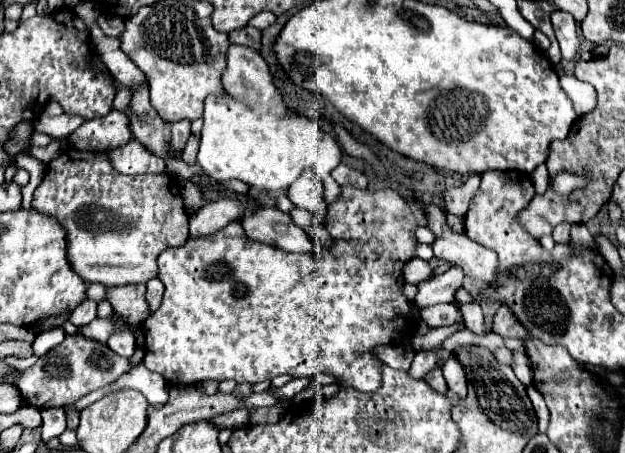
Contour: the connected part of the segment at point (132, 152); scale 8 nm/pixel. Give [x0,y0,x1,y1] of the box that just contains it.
[107,141,167,175]

